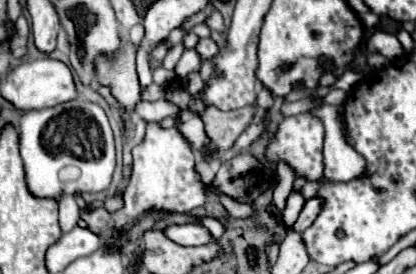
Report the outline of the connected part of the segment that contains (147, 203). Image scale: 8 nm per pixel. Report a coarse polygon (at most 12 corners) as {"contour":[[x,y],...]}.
{"contour":[[147,124],[133,148],[123,208],[81,214],[123,238],[151,210],[191,212],[207,200],[177,132]]}

